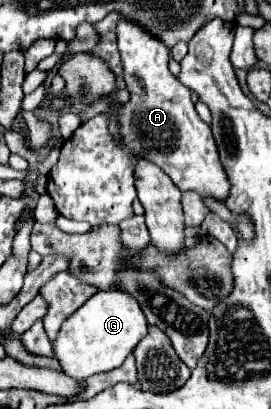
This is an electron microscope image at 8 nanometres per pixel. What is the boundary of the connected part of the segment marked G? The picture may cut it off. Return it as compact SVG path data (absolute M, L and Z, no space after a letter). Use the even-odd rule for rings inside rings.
M121 290L97 292L71 318L67 318L53 342L53 356L71 378L87 378L123 364L137 342L147 334L145 316L135 298Z

